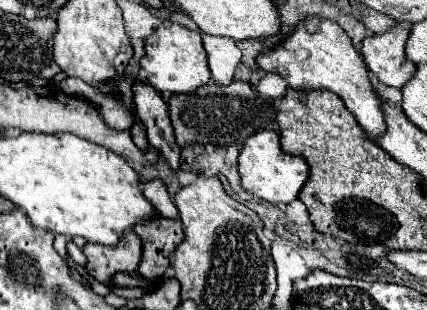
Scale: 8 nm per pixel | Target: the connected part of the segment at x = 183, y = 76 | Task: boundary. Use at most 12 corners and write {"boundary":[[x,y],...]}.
{"boundary":[[171,20],[145,40],[141,70],[159,92],[211,80],[201,36]]}

